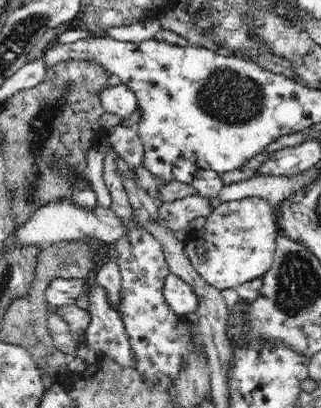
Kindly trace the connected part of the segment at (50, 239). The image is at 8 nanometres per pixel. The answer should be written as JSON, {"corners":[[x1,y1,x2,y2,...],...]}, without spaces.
{"corners":[[61,200,42,207,17,234,22,243,43,243,46,248,50,248,51,245,57,245,58,242,86,239,89,235,112,243,123,235,123,228,111,208,97,206,92,210,81,210,73,204,69,204,67,200]]}

